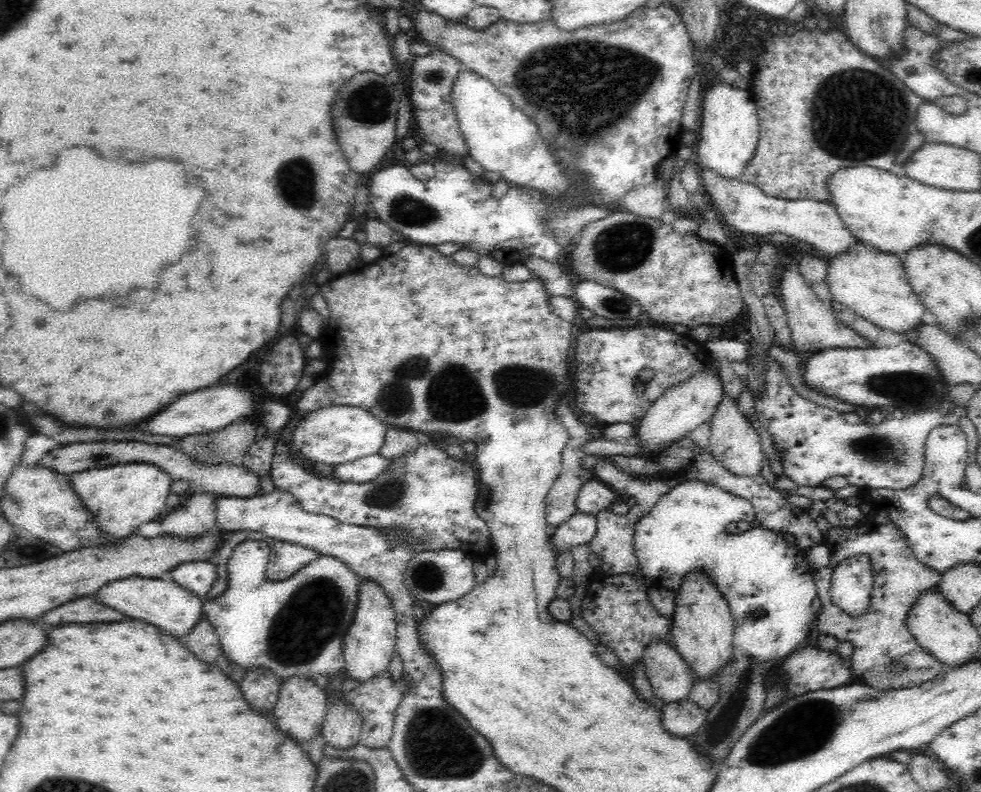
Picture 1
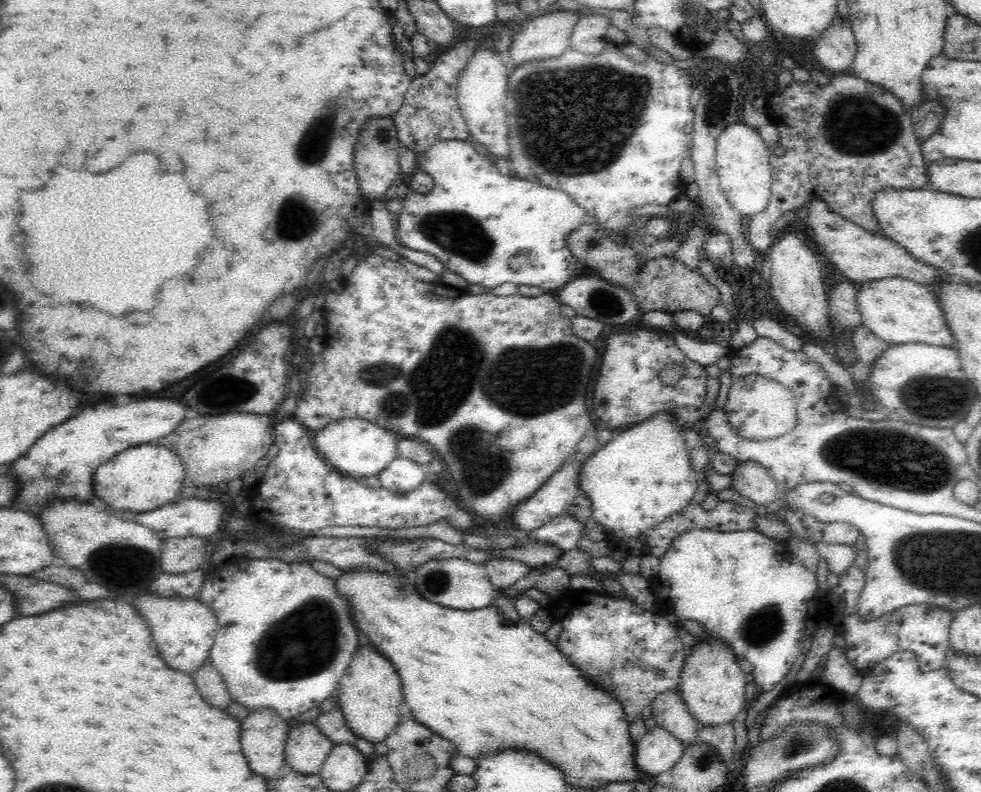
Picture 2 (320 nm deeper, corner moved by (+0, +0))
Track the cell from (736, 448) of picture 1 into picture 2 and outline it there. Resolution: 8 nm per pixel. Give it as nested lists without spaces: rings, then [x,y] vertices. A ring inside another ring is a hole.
[[[739,462],[730,476],[732,478],[731,488],[754,502],[754,505],[766,508],[778,498],[777,494],[780,491],[778,485],[758,462]]]

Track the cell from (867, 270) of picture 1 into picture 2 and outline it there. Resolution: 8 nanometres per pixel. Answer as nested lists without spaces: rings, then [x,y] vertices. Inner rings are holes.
[[[898,277],[866,281],[857,290],[857,303],[863,324],[889,345],[924,343],[952,347],[955,343],[937,293],[930,285]]]

